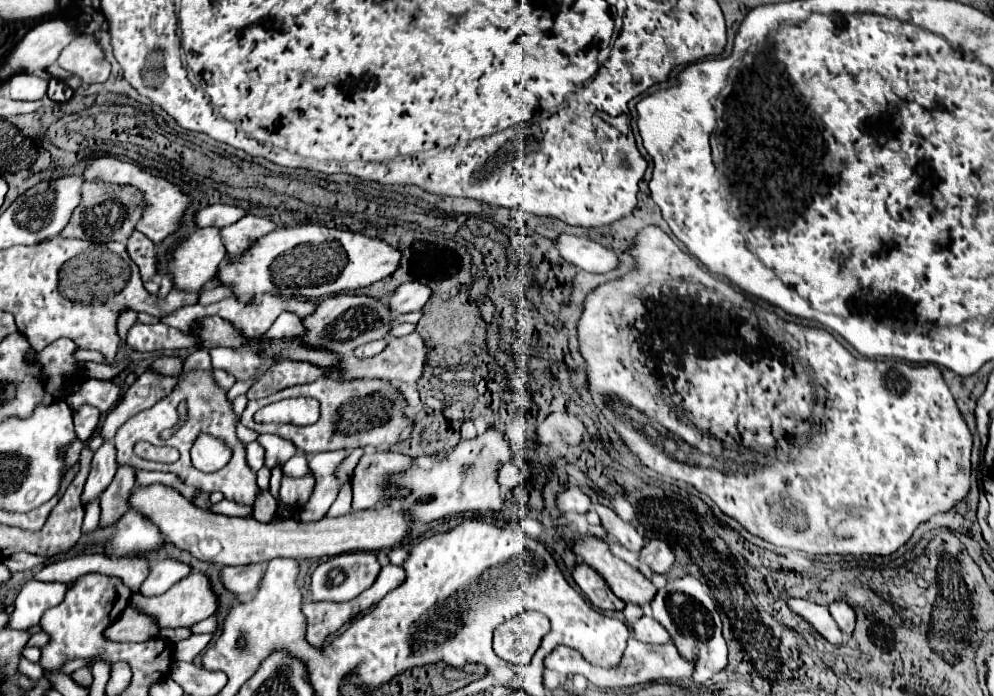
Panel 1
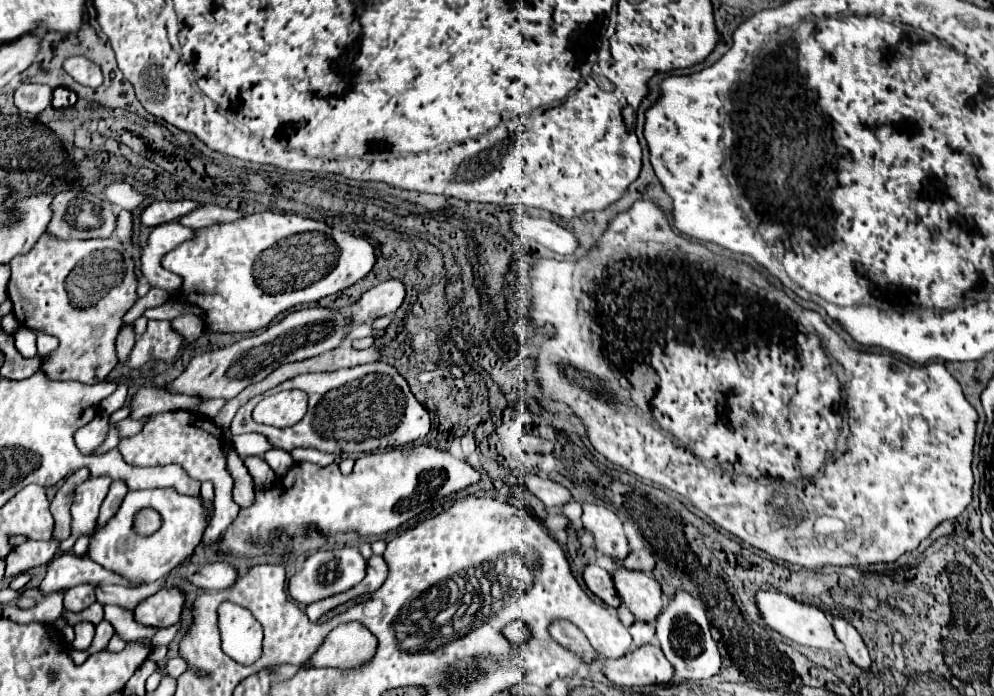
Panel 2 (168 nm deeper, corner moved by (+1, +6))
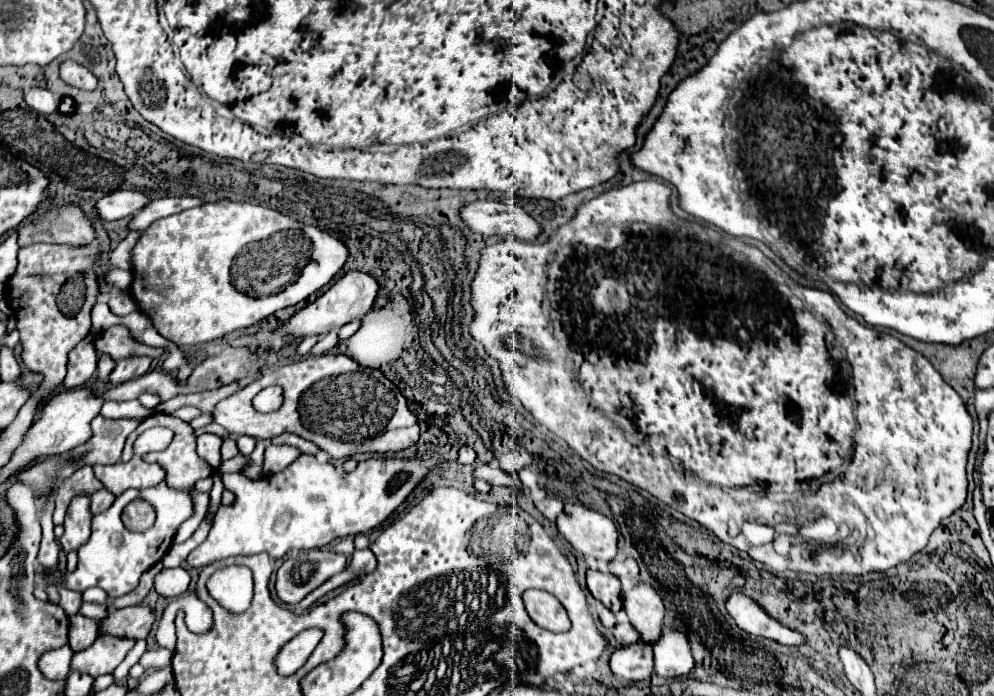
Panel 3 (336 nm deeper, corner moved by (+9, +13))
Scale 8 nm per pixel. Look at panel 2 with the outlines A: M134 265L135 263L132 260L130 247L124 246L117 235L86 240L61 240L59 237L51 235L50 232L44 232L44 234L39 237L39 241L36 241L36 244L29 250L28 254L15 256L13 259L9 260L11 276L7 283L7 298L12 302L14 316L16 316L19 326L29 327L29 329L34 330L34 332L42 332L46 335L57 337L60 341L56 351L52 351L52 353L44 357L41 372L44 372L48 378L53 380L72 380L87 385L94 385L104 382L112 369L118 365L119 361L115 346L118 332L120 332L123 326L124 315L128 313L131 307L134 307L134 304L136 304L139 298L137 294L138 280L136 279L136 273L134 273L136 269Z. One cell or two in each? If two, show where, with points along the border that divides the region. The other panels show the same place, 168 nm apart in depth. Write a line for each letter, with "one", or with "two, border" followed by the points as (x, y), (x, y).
A: one

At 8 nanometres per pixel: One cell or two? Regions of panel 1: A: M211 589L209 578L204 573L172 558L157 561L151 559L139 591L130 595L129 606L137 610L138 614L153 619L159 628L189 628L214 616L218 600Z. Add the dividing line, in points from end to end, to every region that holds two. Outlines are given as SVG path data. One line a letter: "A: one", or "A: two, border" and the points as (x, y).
A: two, border (192, 569), (160, 594), (148, 596), (139, 590)

